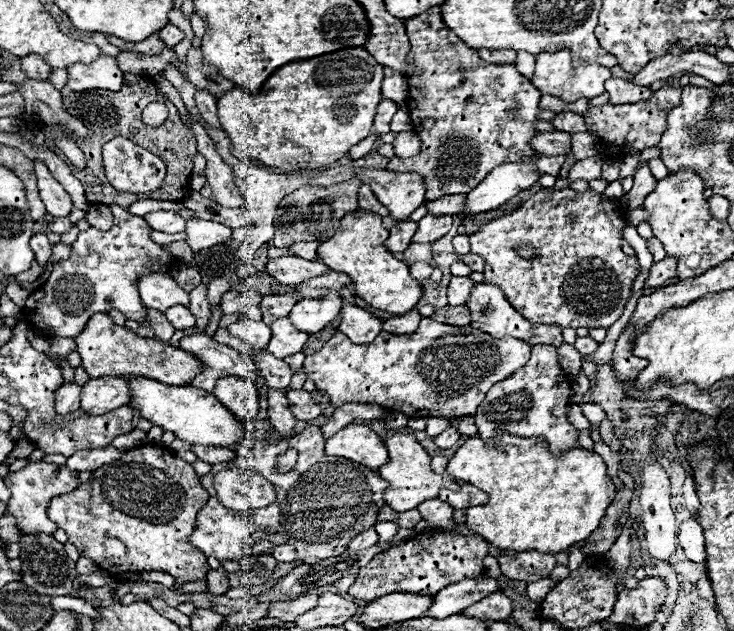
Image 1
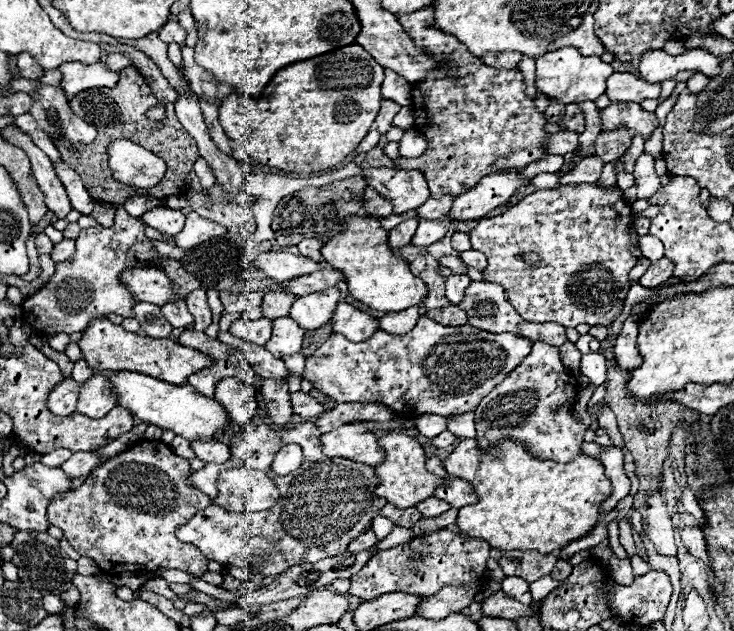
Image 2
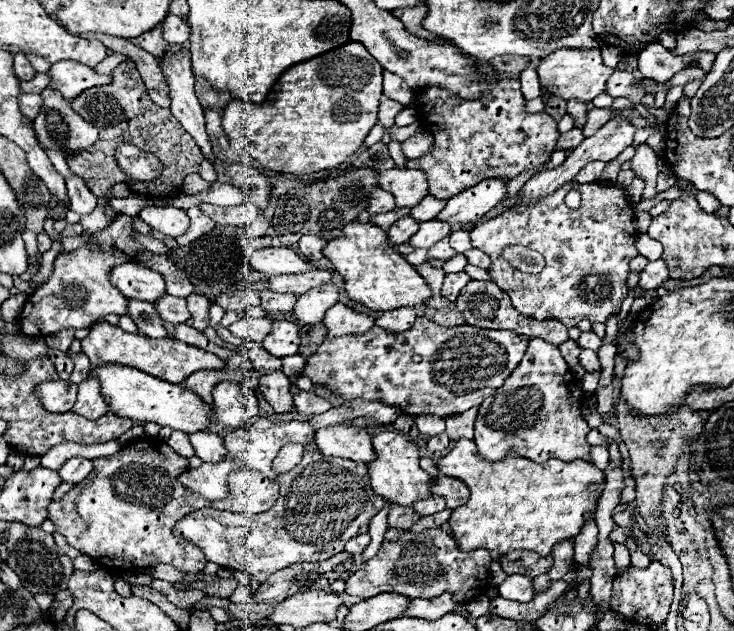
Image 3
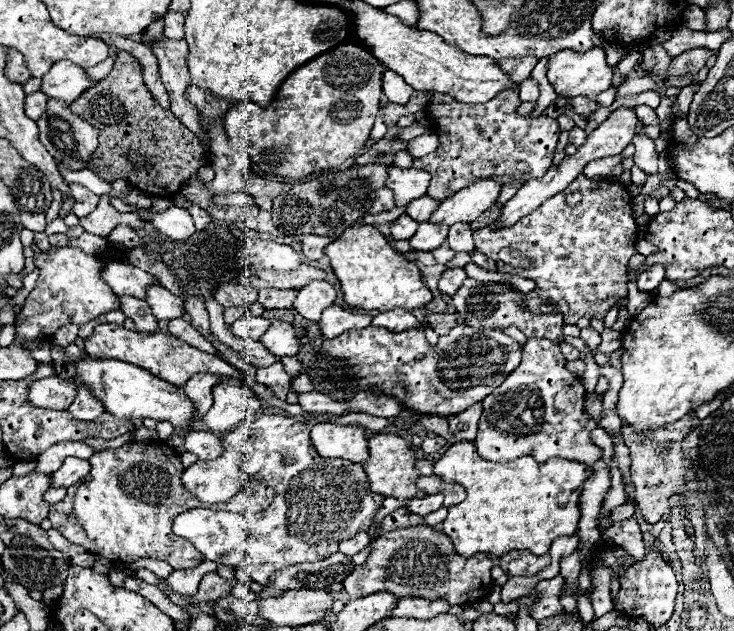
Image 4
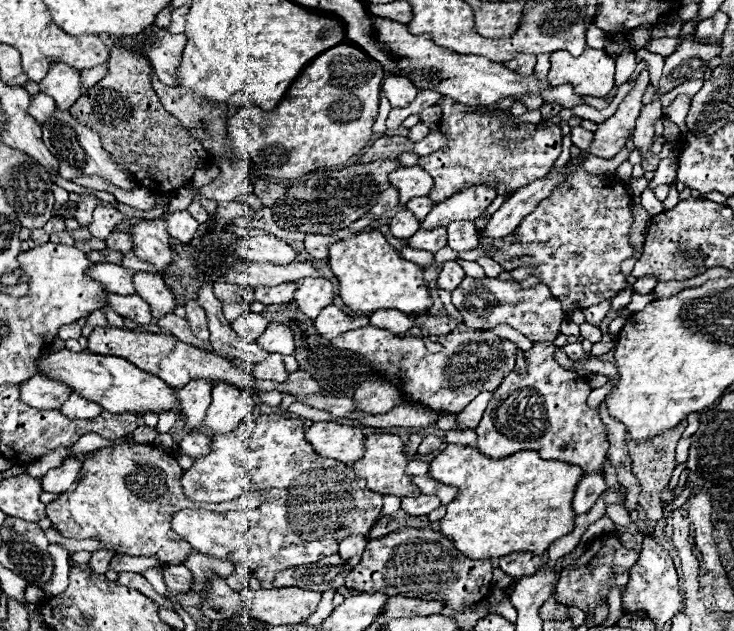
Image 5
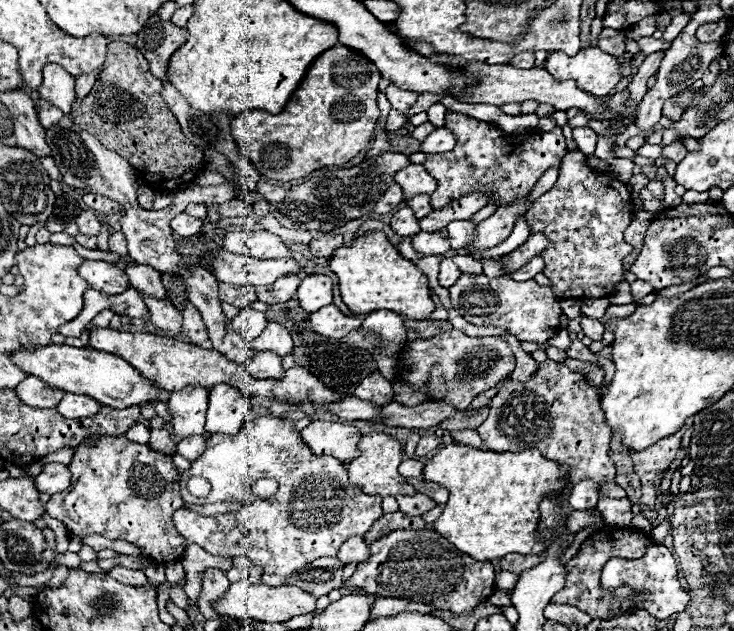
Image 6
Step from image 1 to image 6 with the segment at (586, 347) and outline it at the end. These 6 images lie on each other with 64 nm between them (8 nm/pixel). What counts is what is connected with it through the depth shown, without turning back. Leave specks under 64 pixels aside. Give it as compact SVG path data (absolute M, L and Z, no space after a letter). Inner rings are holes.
M582 318L580 326L582 326L584 336L588 336L588 338L592 338L592 340L602 340L604 326L602 326L598 320L594 320L594 318Z

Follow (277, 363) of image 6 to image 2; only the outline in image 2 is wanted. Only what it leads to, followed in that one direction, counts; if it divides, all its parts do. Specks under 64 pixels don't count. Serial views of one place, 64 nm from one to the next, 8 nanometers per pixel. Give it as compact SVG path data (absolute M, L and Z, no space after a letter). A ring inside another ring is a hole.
M264 380L264 384L262 384L262 396L264 396L264 402L266 402L268 418L274 426L286 428L292 420L292 406L290 406L288 394L290 392L288 392L286 382Z

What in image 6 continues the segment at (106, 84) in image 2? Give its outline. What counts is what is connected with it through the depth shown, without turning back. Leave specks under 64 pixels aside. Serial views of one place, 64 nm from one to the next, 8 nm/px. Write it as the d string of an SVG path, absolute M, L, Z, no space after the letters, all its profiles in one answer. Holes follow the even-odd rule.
M48 64L44 66L44 80L38 86L38 94L50 100L64 114L68 114L76 98L74 84L76 84L76 78L68 74L60 64Z

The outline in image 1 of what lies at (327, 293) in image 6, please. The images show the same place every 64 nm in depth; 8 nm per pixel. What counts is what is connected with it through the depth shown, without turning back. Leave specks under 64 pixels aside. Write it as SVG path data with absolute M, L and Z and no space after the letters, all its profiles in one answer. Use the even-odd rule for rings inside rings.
M328 294L328 298L304 298L292 308L288 318L298 330L316 334L340 314L340 308L342 298L338 294Z

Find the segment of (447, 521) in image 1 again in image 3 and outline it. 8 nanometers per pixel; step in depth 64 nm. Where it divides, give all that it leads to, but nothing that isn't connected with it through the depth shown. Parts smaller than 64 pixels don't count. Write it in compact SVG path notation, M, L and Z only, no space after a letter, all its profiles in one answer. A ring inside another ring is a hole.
M428 498L428 500L420 500L414 504L414 510L420 514L420 516L430 516L430 514L436 514L436 512L442 512L446 510L446 502L444 498Z

